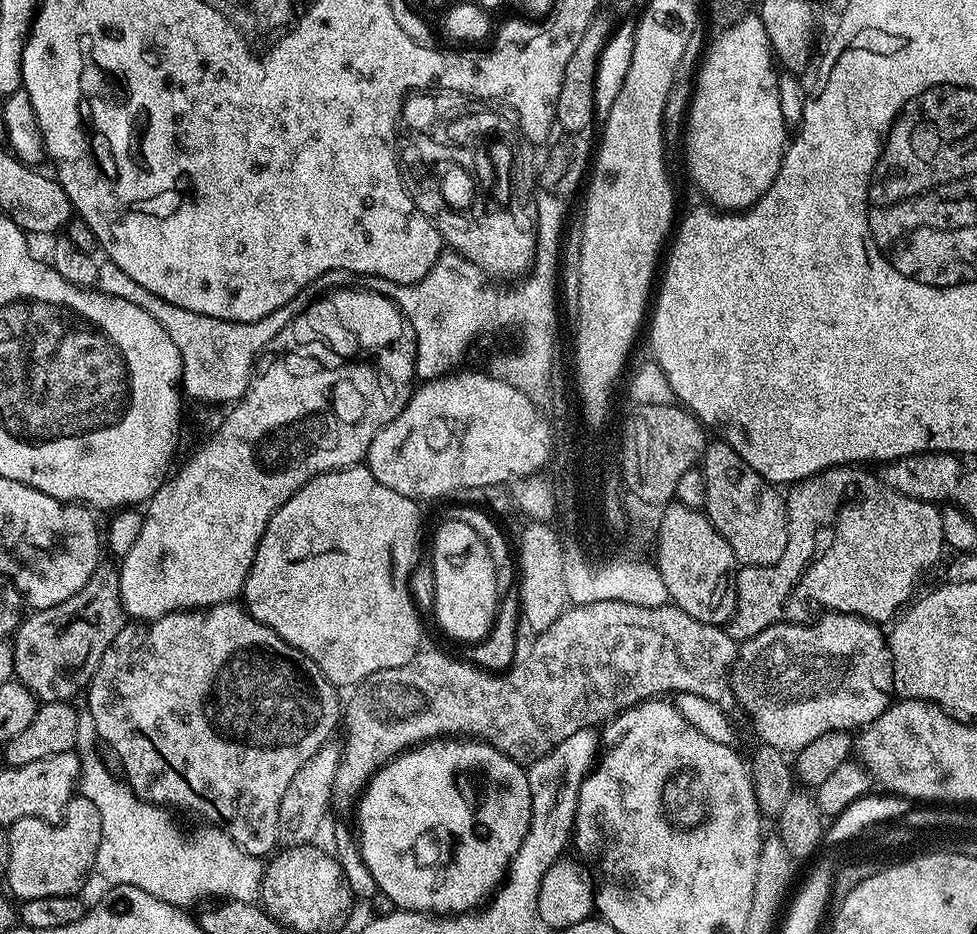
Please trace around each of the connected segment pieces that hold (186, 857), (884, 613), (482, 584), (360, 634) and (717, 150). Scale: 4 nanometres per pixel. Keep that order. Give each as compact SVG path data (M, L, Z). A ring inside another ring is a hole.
M84 714L78 722L76 748L79 749L80 779L78 781L79 795L90 798L98 809L98 818L102 818L102 834L96 851L95 871L100 871L109 885L125 884L138 886L138 890L146 890L154 898L167 904L188 906L195 900L214 898L227 902L237 900L243 904L256 904L260 895L261 878L263 876L263 861L241 850L228 835L221 829L207 829L208 832L200 835L195 842L187 842L185 836L178 830L167 807L158 804L149 804L141 800L123 779L115 780L112 772L100 761L98 753L92 749L92 740L97 739L95 728L92 726L92 717Z
M864 466L828 468L824 472L819 472L817 476L801 480L800 483L793 484L787 489L786 503L788 541L782 558L778 558L778 562L770 566L744 566L737 571L736 612L727 622L726 631L730 634L730 638L738 642L754 638L762 634L762 630L775 624L804 622L809 619L808 607L811 609L818 602L822 602L822 594L816 596L814 592L808 592L810 590L808 584L814 584L814 578L816 584L820 584L822 574L820 570L816 572L802 570L802 566L830 542L830 526L836 526L834 524L836 520L840 520L840 542L844 542L844 574L840 572L840 566L828 568L826 564L828 612L845 612L873 622L888 619L891 621L917 595L916 587L919 586L920 579L939 562L940 555L946 552L941 509L925 500L906 498L906 494L898 494L898 490L886 486L886 482L881 480L875 471Z
M449 518L437 526L432 536L432 584L436 587L436 620L446 635L475 642L490 631L498 603L496 568L486 542L466 522Z
M367 466L339 468L326 474L318 474L310 478L290 499L278 509L265 526L262 538L256 547L254 562L250 566L248 576L244 579L242 604L249 616L253 616L259 624L265 624L274 634L281 636L290 646L297 648L303 656L316 663L316 669L331 684L355 686L370 674L378 670L390 670L394 666L402 666L410 662L416 653L421 651L420 616L416 613L416 604L408 593L408 575L416 564L416 547L420 544L420 508L415 500L398 494L398 490L390 490L390 486L382 486L378 478Z
M759 15L744 16L719 35L696 76L696 93L688 112L688 172L708 195L709 205L747 210L770 190L790 132L778 102L778 64Z

